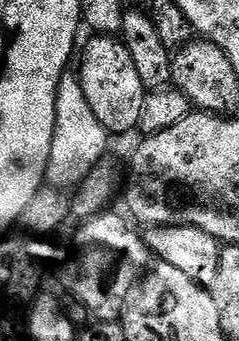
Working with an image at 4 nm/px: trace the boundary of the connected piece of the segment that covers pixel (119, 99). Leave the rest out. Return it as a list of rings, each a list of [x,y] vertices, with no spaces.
[[[98,34],[90,38],[92,40],[84,48],[82,45],[77,75],[93,114],[97,114],[97,122],[101,122],[101,126],[105,126],[108,133],[138,129],[141,110],[145,106],[149,89],[141,82],[137,66],[133,66],[133,57],[129,55],[122,39]]]

